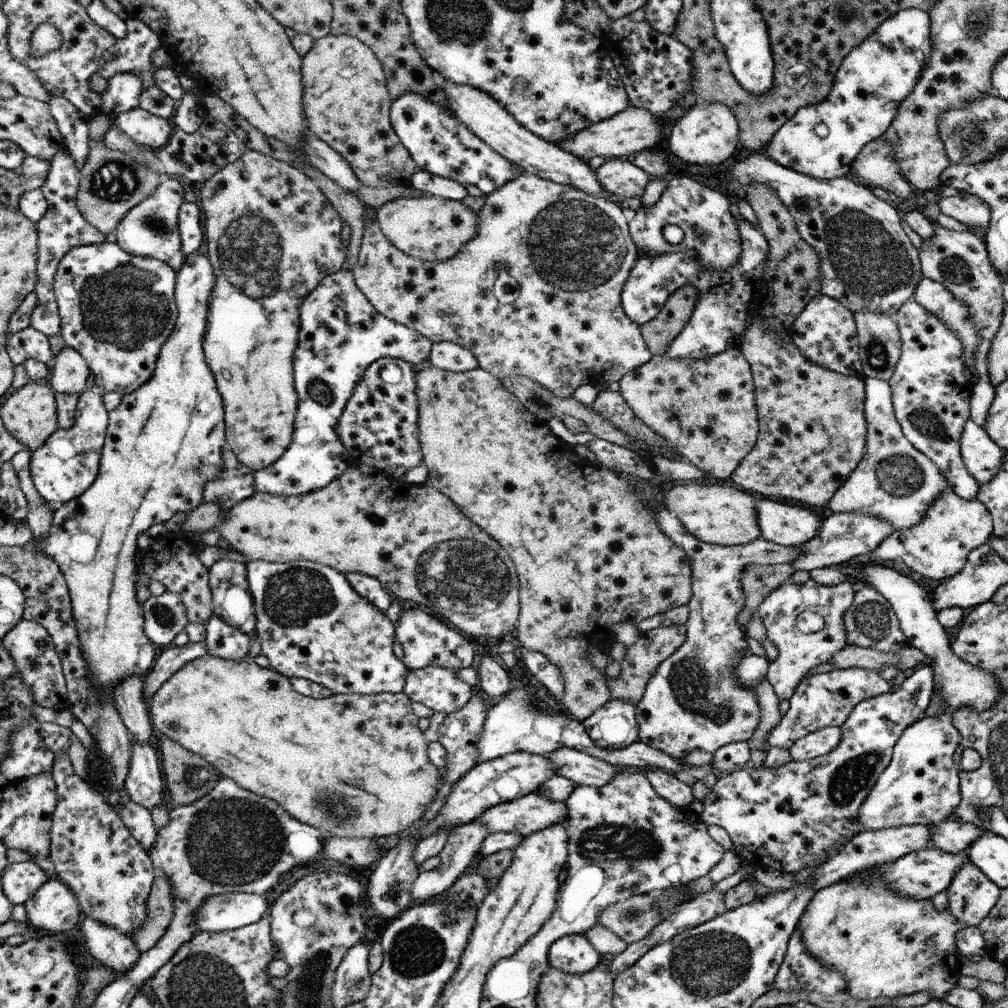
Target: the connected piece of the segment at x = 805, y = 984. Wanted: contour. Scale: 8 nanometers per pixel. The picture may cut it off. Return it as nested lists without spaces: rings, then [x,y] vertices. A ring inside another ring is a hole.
[[[798,928],[794,930],[773,990],[814,990],[823,996],[833,996],[838,992],[845,992],[847,985],[846,977],[840,972],[822,965],[816,957],[808,953],[801,931]]]

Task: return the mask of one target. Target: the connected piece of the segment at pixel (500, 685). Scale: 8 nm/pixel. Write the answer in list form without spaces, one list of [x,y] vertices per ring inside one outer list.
[[[489,657],[476,662],[479,673],[479,691],[486,697],[500,698],[510,691],[511,680],[508,669]]]

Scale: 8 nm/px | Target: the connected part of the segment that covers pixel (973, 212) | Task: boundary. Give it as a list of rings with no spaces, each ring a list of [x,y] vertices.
[[[963,193],[966,196],[942,198],[939,202],[940,211],[942,214],[968,225],[968,228],[983,231],[984,234],[980,234],[972,230],[973,233],[985,240],[985,232],[989,226],[989,209],[983,201],[979,200],[979,197]]]

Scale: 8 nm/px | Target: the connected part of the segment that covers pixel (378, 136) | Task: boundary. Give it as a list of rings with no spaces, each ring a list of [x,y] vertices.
[[[330,34],[316,41],[303,57],[302,74],[305,117],[310,132],[335,149],[350,164],[356,178],[364,186],[388,188],[394,184],[410,184],[411,177],[418,170],[417,165],[392,129],[389,118],[392,100],[382,62],[375,53],[355,37]]]

